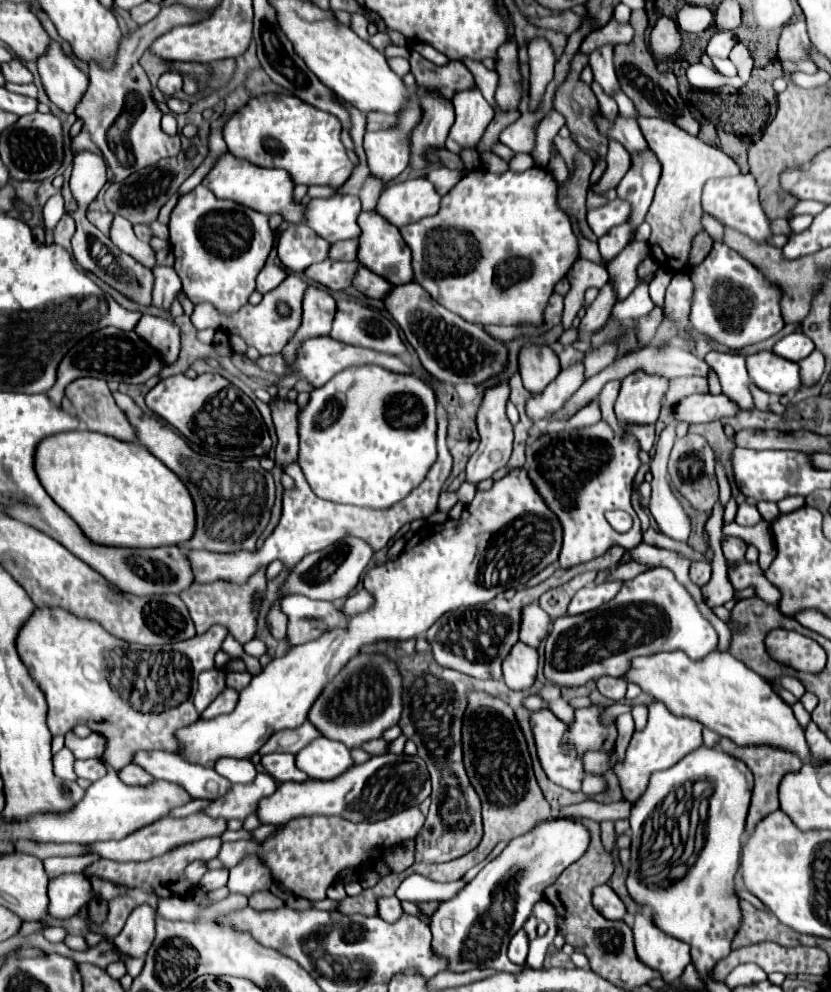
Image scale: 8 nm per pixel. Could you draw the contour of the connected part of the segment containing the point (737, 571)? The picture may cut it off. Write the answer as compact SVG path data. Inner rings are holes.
M742 562L736 568L728 568L728 580L732 582L736 592L740 592L748 586L756 586L758 592L764 592L764 588L766 588L764 572L760 570L758 564L750 564L750 562Z

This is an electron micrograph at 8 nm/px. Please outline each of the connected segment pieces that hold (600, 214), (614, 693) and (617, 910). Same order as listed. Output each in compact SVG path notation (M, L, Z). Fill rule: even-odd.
M618 198L600 208L588 210L588 224L596 236L604 236L612 226L628 222L630 214L632 214L632 204Z
M602 676L596 680L596 686L602 696L618 702L626 694L626 682L622 678L612 678L612 676Z
M598 886L598 890L592 894L592 902L596 910L608 918L608 920L624 920L626 916L626 906L618 898L618 894L610 886Z

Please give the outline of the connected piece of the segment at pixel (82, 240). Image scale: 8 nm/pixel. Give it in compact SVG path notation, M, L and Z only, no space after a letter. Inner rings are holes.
M78 212L72 214L76 218L76 234L72 238L72 252L74 252L74 258L78 262L80 268L84 270L90 270L94 272L98 278L102 278L106 284L110 284L114 290L120 290L122 294L126 294L128 298L140 302L140 304L150 304L152 298L150 298L150 292L152 292L152 270L142 266L140 262L136 262L130 254L126 252L120 252L112 240L102 234L88 218L86 214Z

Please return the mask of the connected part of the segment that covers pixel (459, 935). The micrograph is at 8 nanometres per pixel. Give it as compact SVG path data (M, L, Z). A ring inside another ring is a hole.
M548 818L524 836L508 842L498 858L488 862L472 882L468 882L452 900L442 902L432 914L432 946L438 954L448 956L450 972L466 972L472 968L494 968L518 974L524 966L512 964L506 956L508 942L516 930L524 926L536 902L544 900L546 886L576 862L590 846L590 830L570 818Z

